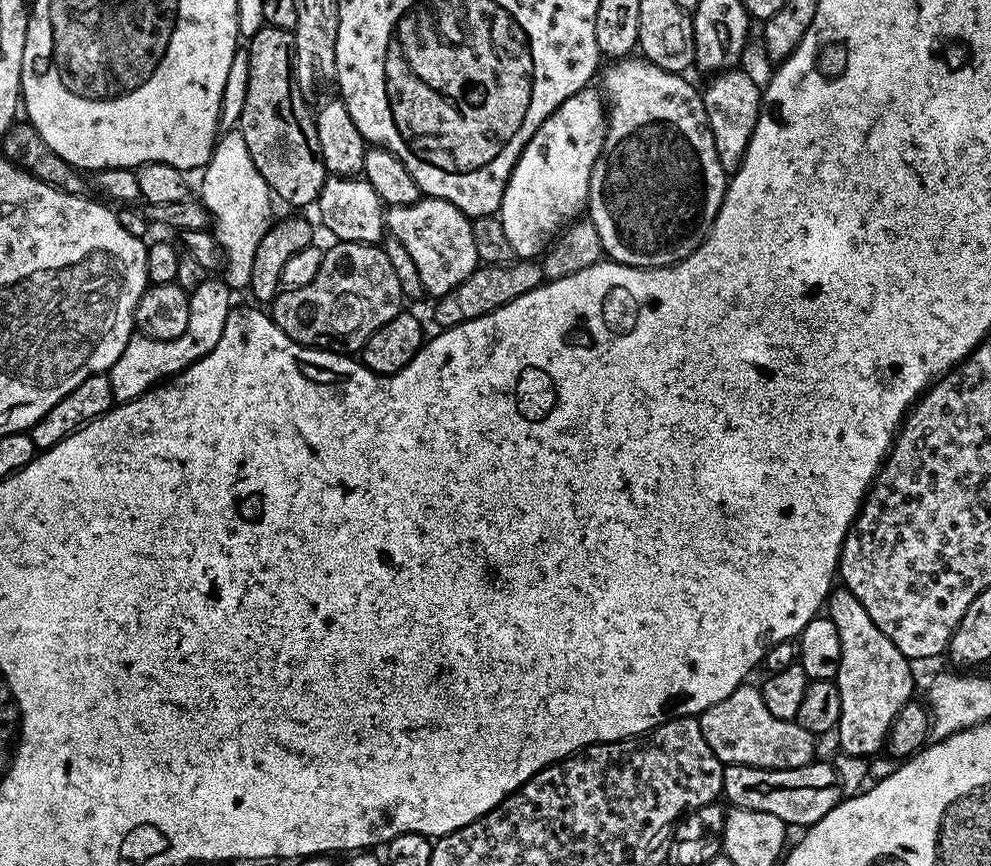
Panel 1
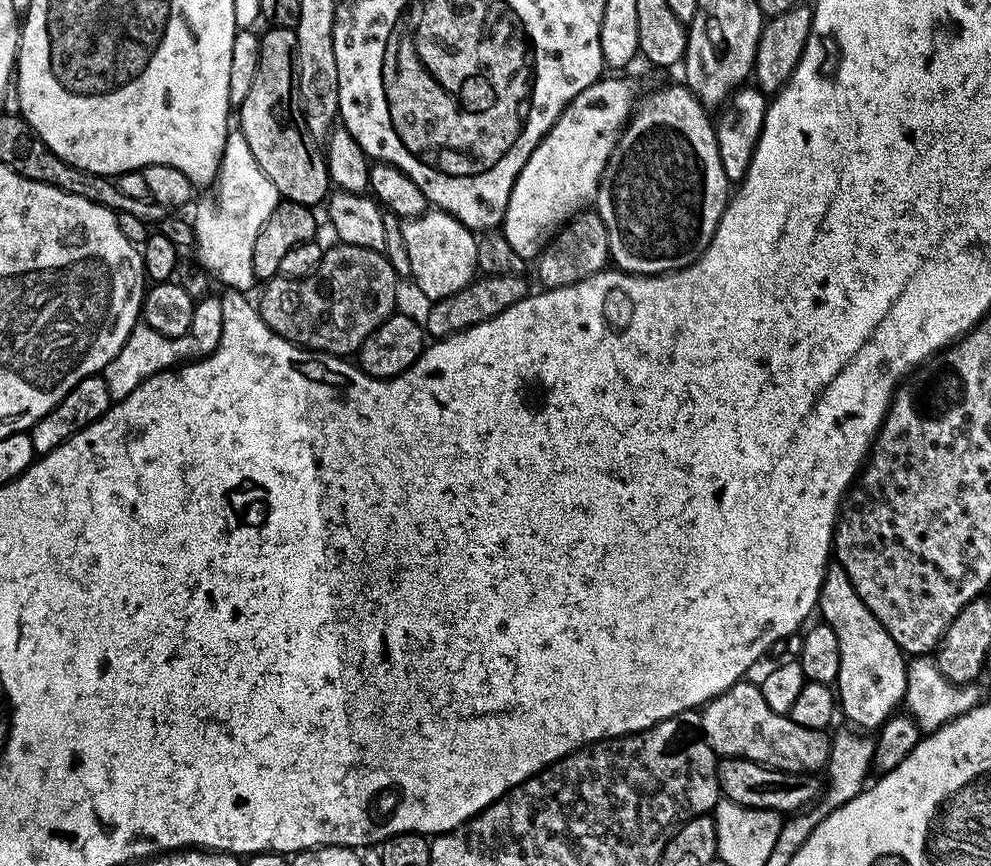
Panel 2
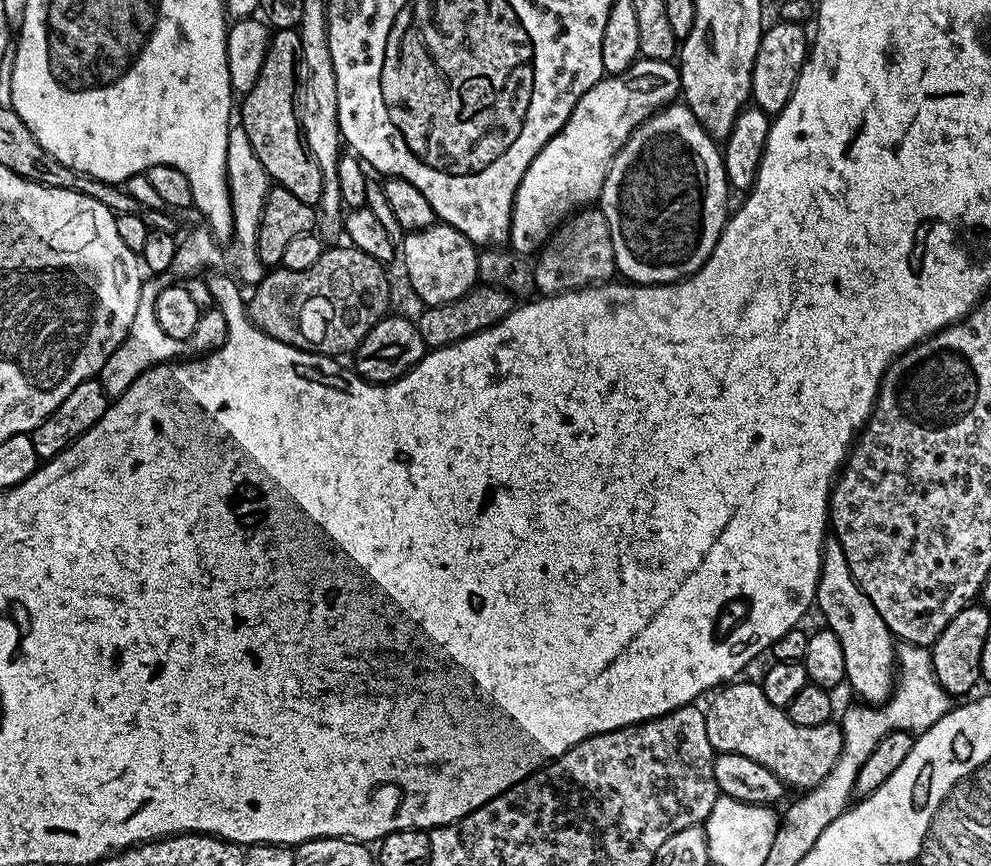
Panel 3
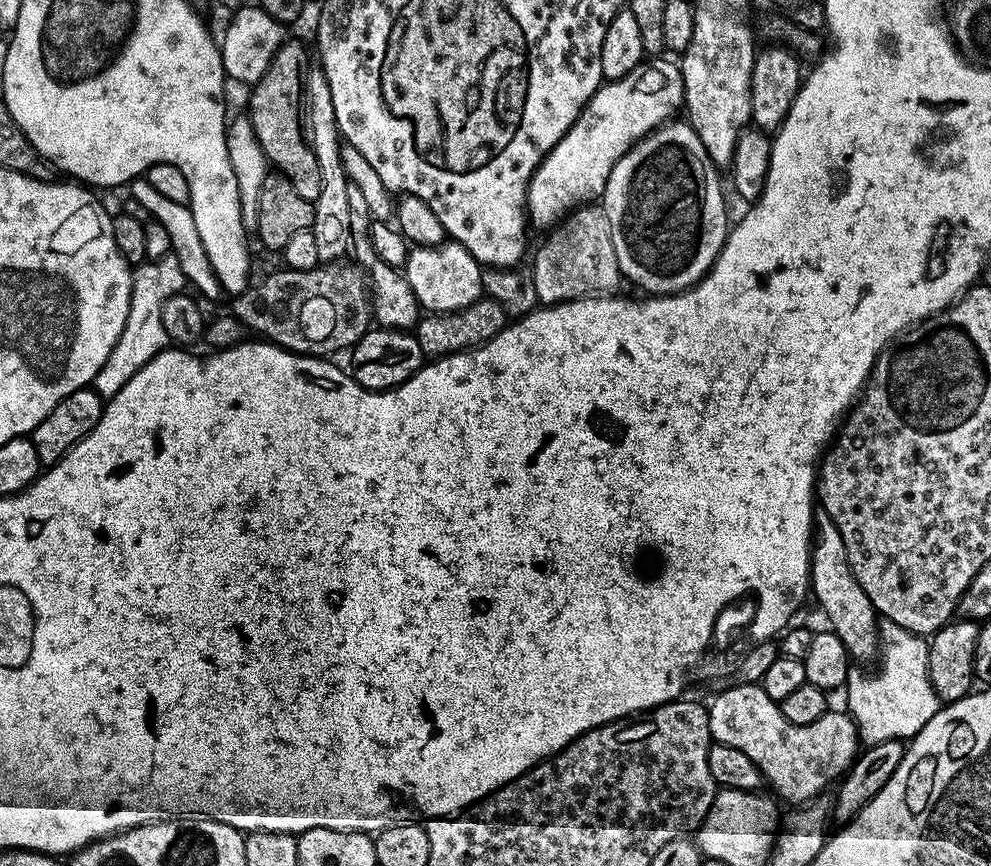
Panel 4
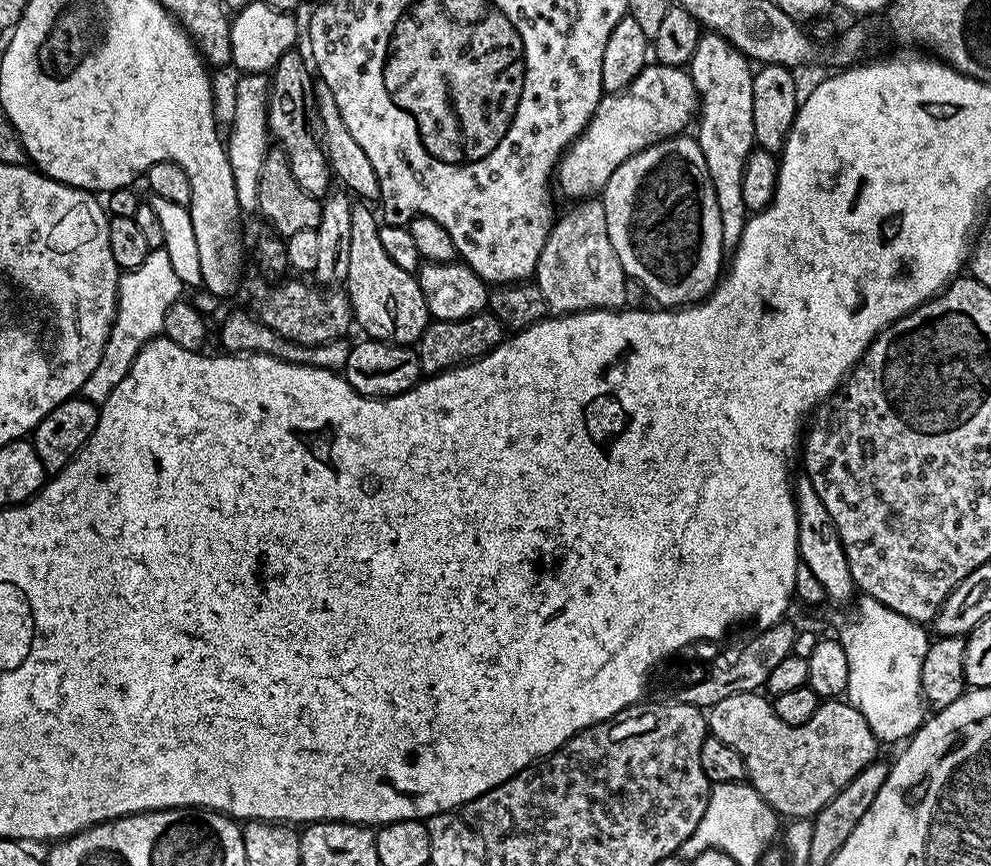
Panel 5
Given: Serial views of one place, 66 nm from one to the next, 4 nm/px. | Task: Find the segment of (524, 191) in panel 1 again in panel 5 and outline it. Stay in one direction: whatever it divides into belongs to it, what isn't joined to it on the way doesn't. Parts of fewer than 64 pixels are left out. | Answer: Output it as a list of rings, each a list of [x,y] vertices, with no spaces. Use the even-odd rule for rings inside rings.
[[[649,62],[630,82],[628,88],[621,92],[609,92],[601,95],[598,106],[590,118],[584,133],[576,137],[575,142],[567,148],[564,155],[560,158],[560,163],[554,173],[555,183],[560,183],[560,188],[572,198],[588,198],[593,194],[603,193],[606,182],[622,162],[626,162],[634,154],[654,146],[658,142],[668,140],[671,136],[679,136],[685,131],[688,123],[693,123],[694,117],[698,112],[698,97],[696,87],[691,75],[684,68],[675,68],[665,64]]]

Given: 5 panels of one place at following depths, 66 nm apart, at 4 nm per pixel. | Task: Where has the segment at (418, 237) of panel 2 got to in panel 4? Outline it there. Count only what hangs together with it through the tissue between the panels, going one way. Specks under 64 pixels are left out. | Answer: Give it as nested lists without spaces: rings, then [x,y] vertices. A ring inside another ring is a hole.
[[[445,242],[434,246],[416,246],[408,253],[408,261],[402,269],[408,279],[414,298],[425,313],[457,312],[484,296],[482,274],[484,268],[461,244]]]

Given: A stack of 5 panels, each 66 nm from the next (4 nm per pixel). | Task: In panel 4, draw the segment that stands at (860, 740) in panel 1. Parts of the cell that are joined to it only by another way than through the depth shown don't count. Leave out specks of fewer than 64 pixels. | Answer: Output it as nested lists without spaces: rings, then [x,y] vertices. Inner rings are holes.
[[[823,510],[812,513],[812,570],[810,573],[810,592],[820,603],[824,616],[829,620],[831,631],[842,638],[849,657],[853,661],[868,660],[878,652],[878,613],[876,607],[866,598],[866,590],[854,578],[850,558],[846,554],[846,542],[838,534],[838,526]]]

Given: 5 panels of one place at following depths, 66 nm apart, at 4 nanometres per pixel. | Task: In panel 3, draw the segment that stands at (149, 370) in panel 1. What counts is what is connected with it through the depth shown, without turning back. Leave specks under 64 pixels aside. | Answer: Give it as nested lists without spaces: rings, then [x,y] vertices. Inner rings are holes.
[[[141,287],[138,310],[134,310],[134,322],[130,322],[130,330],[126,334],[126,338],[122,338],[122,342],[114,350],[114,354],[110,354],[110,358],[106,358],[106,362],[99,370],[100,385],[102,385],[104,393],[109,398],[121,396],[143,372],[154,366],[167,364],[177,358],[187,357],[189,355],[189,353],[187,354],[188,351],[192,351],[192,354],[215,352],[226,342],[226,334],[228,333],[226,318],[214,306],[209,307],[209,312],[208,309],[201,311],[198,326],[189,340],[170,338],[170,334],[165,334],[162,331],[162,326],[158,326],[158,318],[154,318],[156,293],[157,289],[155,287]]]

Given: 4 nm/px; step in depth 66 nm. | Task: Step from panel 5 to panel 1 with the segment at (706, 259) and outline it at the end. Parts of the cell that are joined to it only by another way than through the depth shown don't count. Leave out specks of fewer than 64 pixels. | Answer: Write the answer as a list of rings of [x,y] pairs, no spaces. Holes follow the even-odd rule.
[[[620,58],[608,69],[605,67],[604,88],[606,93],[606,115],[608,117],[608,133],[604,139],[604,151],[600,153],[600,161],[594,166],[590,174],[590,186],[588,187],[587,215],[592,225],[598,230],[598,236],[602,238],[604,256],[614,260],[618,264],[629,264],[635,268],[665,268],[671,264],[682,262],[708,237],[708,227],[714,222],[718,210],[724,201],[724,189],[726,187],[726,174],[718,162],[718,150],[714,150],[714,138],[706,118],[704,109],[704,97],[699,87],[695,88],[690,81],[679,72],[667,72],[658,66],[654,66],[643,58]]]

